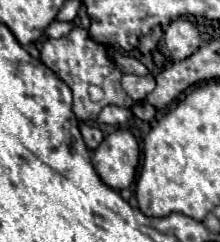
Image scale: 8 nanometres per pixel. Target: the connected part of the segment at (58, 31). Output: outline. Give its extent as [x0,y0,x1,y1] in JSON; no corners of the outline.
[46,20,74,39]

